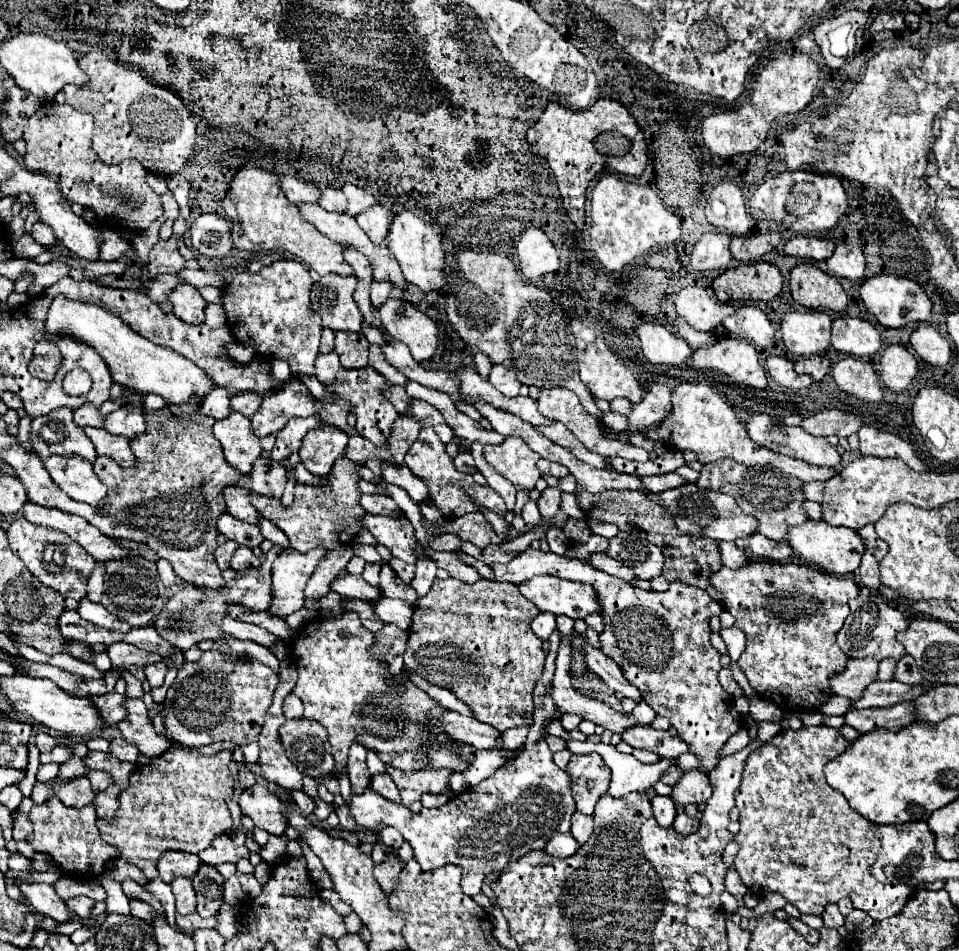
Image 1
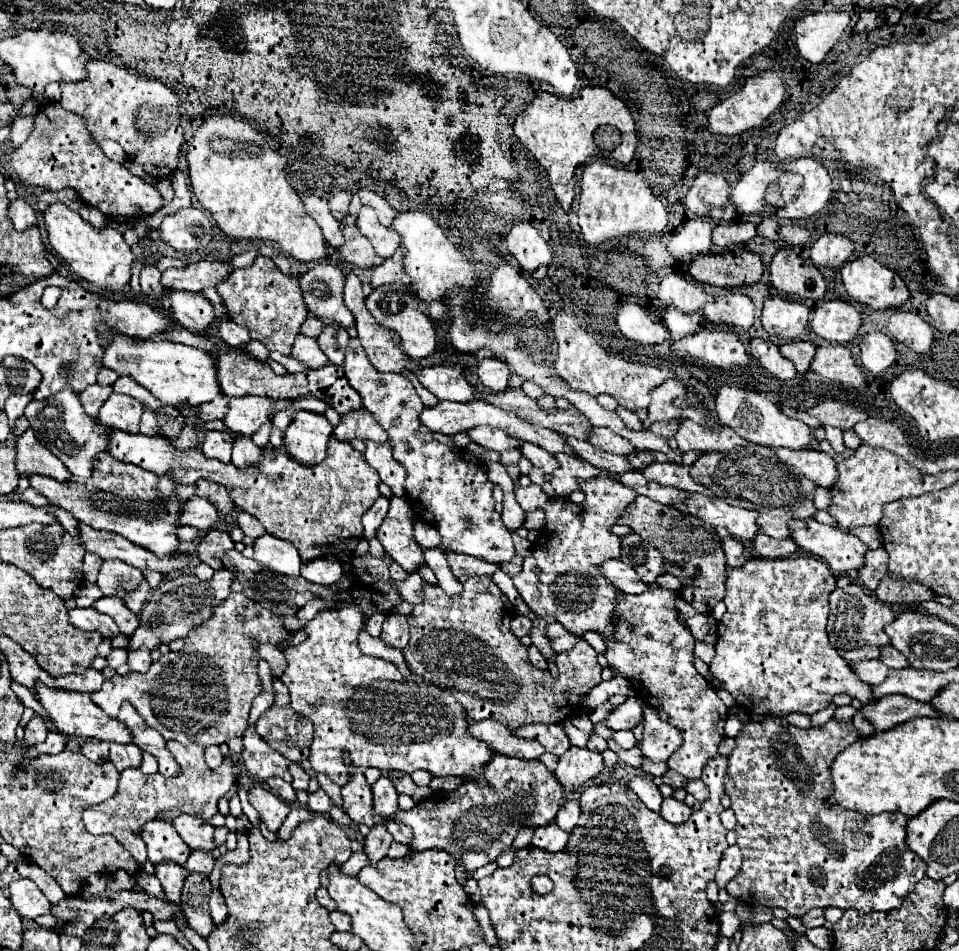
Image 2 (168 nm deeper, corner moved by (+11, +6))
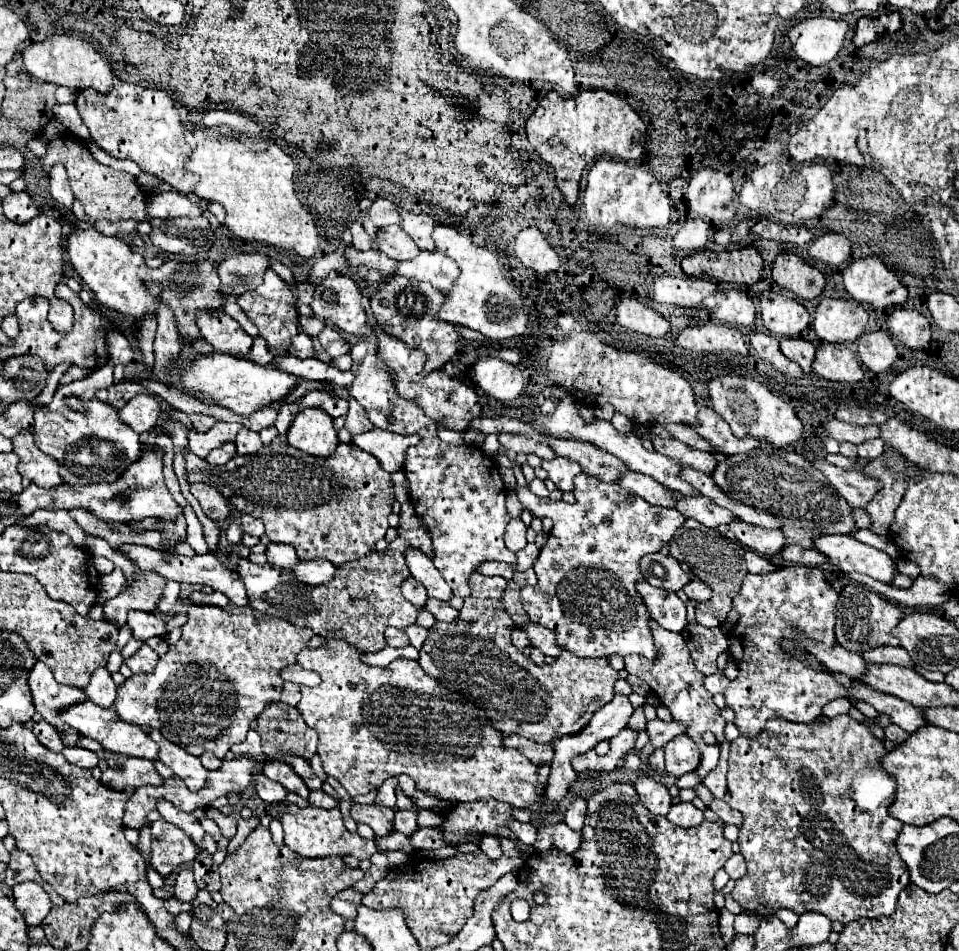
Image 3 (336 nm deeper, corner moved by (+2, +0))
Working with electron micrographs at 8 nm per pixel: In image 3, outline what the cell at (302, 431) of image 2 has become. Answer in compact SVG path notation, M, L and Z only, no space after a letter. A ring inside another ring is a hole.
M317 408L301 410L295 416L293 424L289 426L287 440L295 448L321 458L331 456L339 444L337 430L333 428L333 418Z

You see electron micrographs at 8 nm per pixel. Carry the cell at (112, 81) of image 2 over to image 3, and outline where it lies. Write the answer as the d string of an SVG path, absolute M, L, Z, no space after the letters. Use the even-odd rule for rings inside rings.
M117 80L109 94L99 94L95 90L83 90L77 94L77 108L83 124L89 128L91 138L109 156L119 160L133 160L141 170L155 174L163 182L171 184L177 192L189 194L195 190L197 176L185 168L191 156L191 148L183 136L183 124L173 106L173 94L141 88L123 80Z

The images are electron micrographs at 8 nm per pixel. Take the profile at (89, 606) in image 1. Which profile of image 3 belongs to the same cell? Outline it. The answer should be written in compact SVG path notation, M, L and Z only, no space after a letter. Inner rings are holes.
M129 612L127 624L133 628L133 636L137 640L147 640L153 636L167 636L167 626L165 622L155 616L155 614L145 614L145 612Z

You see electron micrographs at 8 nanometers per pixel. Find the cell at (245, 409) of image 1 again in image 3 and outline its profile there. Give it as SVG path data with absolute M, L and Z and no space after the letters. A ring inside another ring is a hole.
M191 414L189 420L191 420L195 432L207 432L207 430L217 422L215 418L211 418L211 416L201 416L201 414Z

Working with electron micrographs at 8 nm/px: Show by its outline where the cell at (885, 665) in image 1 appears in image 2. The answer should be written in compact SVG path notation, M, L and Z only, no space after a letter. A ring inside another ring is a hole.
M886 644L886 646L880 648L880 660L888 668L906 668L908 666L908 660L898 650L894 650L890 644Z

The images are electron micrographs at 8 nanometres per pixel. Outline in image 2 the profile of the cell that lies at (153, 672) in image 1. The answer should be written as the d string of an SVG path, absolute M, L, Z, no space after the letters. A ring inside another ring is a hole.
M140 648L140 650L128 654L128 666L132 672L146 672L150 668L150 664L152 664L152 660L150 660L148 648Z

